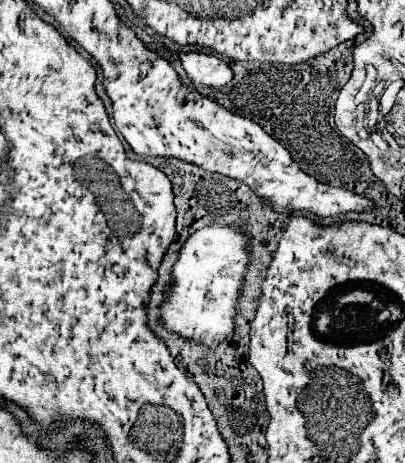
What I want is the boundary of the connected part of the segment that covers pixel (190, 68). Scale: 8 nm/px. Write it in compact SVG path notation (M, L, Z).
M179 51L177 53L185 73L193 83L211 85L211 87L223 87L231 81L231 67L217 55L201 53L201 51Z

